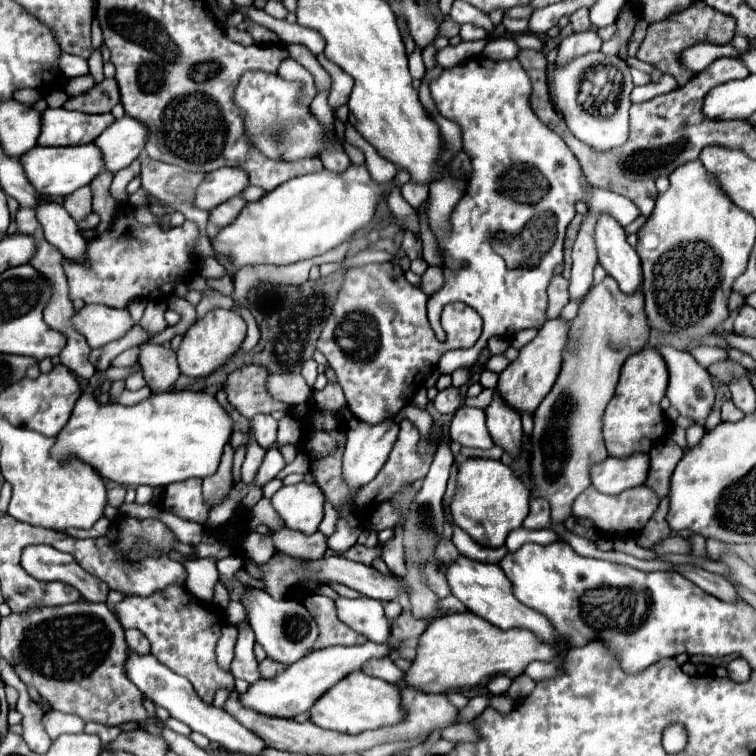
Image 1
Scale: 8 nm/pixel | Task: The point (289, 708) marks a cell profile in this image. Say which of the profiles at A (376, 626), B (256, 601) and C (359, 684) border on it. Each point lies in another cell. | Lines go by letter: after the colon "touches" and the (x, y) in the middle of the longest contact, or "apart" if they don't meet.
A: touches (378, 642)
B: touches (299, 659)
C: touches (331, 686)

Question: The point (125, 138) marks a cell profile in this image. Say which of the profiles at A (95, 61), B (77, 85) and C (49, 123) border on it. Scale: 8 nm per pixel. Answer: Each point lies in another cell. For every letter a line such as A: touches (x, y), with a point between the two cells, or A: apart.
A: apart
B: apart
C: touches (103, 131)

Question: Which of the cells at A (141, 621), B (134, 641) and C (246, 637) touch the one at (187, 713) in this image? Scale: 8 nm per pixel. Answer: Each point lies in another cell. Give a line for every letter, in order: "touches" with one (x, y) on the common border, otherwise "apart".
A: touches (195, 690)
B: touches (139, 654)
C: apart

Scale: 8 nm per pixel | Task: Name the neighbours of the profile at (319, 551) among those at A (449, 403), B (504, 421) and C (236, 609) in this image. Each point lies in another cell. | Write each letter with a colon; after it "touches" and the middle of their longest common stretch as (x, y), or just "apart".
A: apart
B: apart
C: apart

